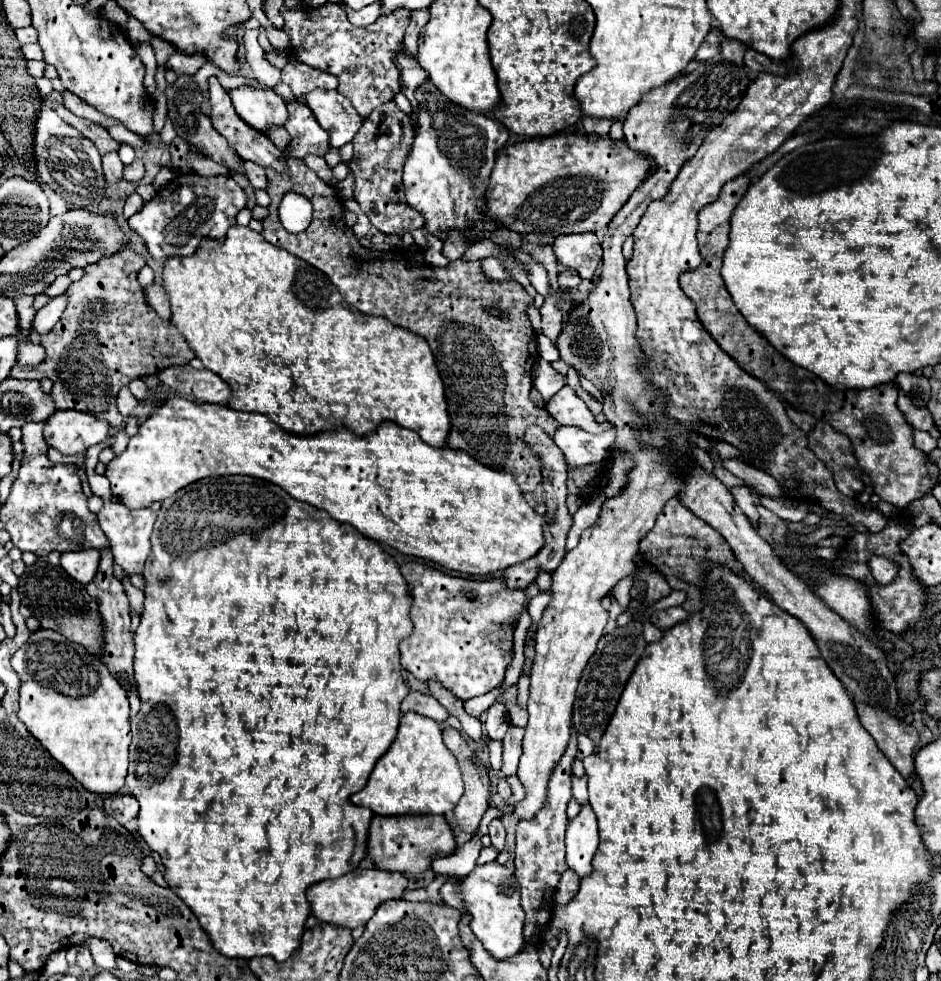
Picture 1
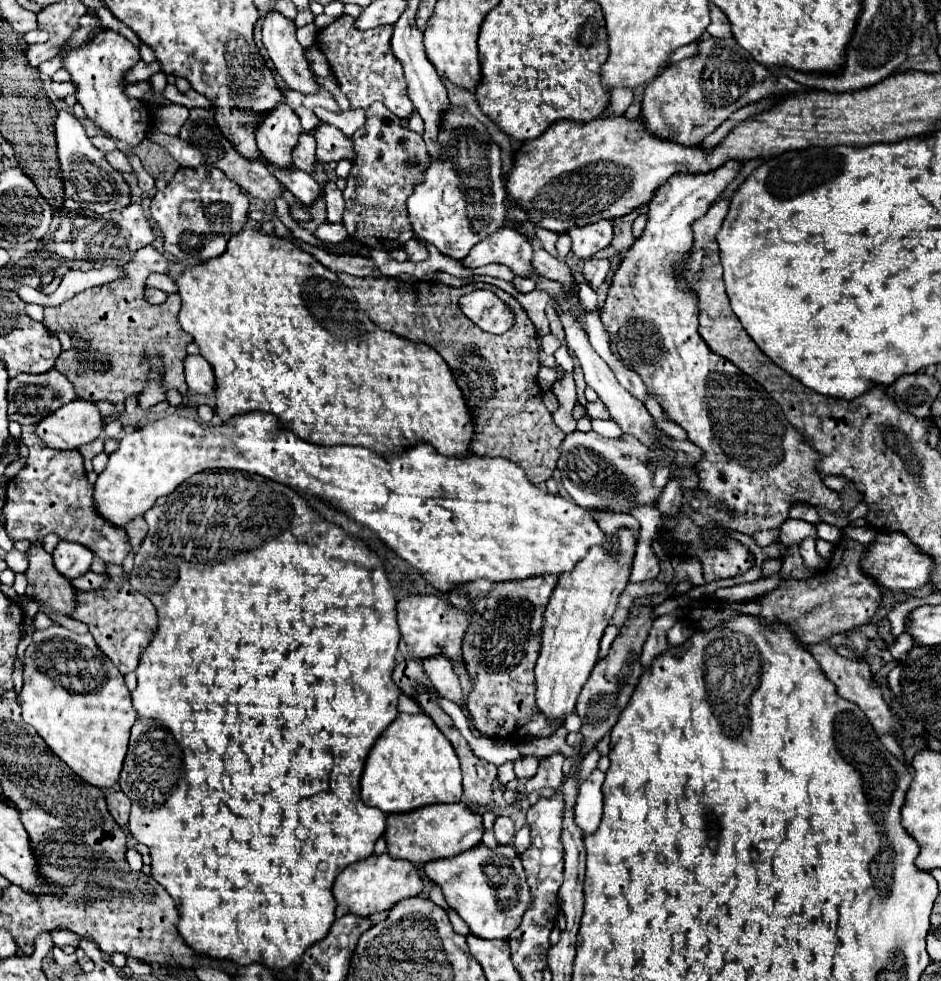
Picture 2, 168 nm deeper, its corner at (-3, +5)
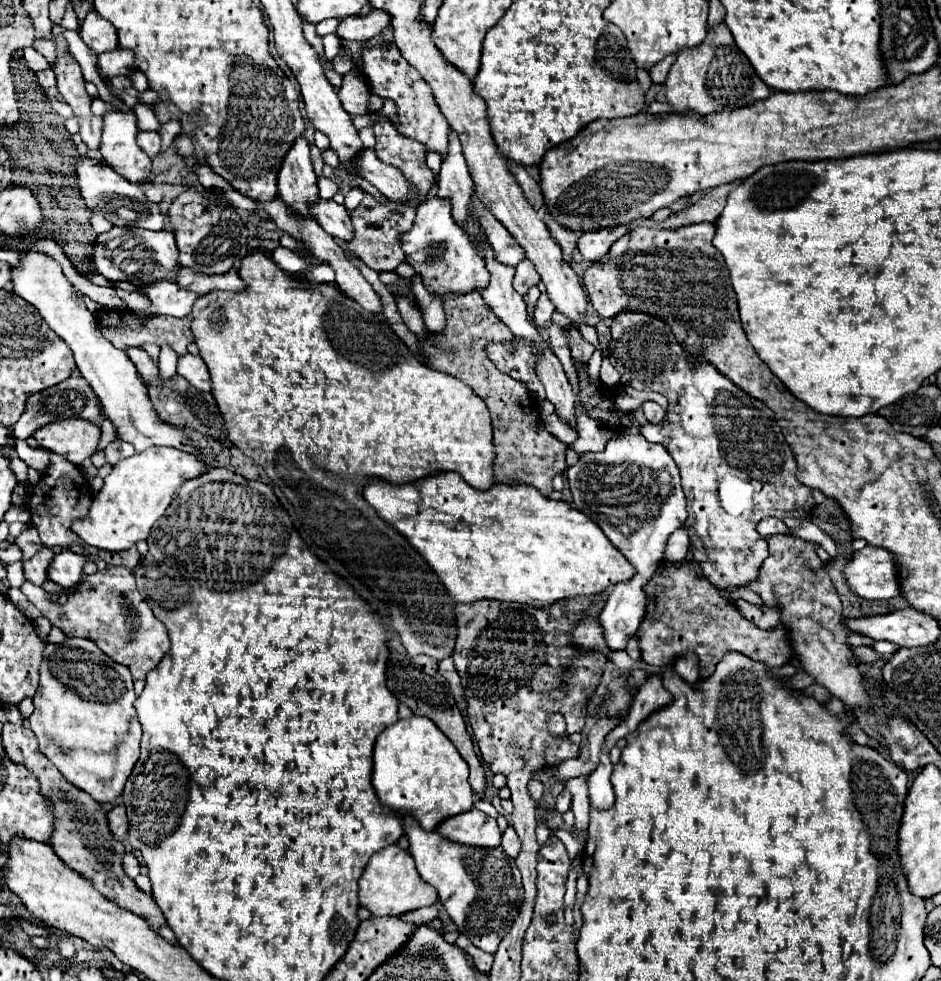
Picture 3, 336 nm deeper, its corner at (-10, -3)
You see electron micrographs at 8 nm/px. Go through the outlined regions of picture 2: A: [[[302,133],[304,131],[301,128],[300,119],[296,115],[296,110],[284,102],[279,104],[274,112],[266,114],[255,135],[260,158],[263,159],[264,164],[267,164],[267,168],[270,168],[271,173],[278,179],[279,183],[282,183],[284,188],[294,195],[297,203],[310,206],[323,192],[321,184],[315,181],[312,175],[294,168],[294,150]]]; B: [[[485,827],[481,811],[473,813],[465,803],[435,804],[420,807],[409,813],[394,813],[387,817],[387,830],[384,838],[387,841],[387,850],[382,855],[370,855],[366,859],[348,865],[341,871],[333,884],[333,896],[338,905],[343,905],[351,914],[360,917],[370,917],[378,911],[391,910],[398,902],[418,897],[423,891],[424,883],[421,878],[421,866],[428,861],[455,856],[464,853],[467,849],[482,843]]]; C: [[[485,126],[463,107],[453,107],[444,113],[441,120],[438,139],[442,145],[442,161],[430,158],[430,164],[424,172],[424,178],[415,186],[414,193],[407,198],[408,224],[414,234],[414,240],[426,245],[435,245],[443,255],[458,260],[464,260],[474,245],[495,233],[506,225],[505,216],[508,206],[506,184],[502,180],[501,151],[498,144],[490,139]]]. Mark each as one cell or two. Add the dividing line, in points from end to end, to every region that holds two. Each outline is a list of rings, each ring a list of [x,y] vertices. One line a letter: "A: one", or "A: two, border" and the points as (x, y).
A: two, border (267, 164), (284, 170), (293, 168)
B: two, border (387, 850), (393, 858), (402, 858), (420, 867)
C: one

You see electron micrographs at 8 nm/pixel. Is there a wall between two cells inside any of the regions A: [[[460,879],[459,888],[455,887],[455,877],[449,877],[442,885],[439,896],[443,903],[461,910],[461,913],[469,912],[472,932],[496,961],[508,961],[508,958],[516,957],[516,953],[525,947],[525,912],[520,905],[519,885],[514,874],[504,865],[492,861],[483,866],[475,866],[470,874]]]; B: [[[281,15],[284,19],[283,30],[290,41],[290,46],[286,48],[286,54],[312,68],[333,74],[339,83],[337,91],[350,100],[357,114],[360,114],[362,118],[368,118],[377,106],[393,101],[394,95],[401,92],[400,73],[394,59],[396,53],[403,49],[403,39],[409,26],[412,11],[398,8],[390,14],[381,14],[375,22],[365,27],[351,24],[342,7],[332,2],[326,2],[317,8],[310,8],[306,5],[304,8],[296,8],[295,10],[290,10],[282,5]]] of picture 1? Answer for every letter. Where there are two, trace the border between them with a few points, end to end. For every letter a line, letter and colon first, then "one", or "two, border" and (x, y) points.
A: one
B: one

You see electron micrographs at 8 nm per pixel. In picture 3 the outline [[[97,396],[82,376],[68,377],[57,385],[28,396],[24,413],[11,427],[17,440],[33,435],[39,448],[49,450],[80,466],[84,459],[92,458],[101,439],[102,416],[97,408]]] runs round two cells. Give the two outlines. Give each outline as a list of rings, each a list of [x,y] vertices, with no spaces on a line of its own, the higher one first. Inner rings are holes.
[[[82,376],[68,377],[68,379],[60,381],[53,387],[29,395],[24,413],[22,413],[18,422],[11,427],[11,432],[17,440],[26,440],[45,425],[69,418],[82,418],[92,421],[96,426],[101,426],[102,416],[97,408],[96,401],[97,396],[95,396],[94,390],[90,388],[90,384]]]
[[[69,418],[45,425],[33,434],[33,438],[36,439],[39,448],[56,453],[74,465],[80,466],[84,459],[92,458],[96,452],[101,439],[101,429],[92,421],[82,418]]]

